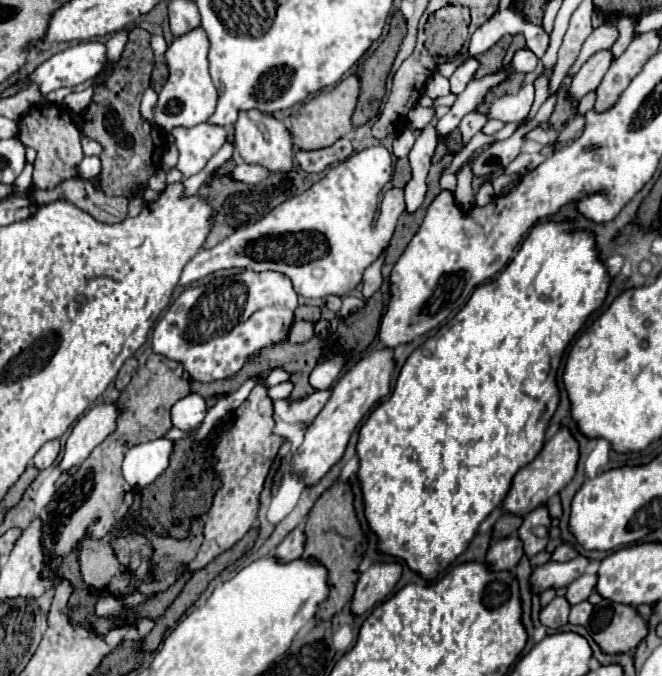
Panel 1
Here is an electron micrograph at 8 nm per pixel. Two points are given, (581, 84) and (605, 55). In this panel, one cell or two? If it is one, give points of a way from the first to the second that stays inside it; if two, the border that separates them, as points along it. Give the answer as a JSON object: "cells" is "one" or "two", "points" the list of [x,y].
{"cells":"one","points":[[597,72]]}

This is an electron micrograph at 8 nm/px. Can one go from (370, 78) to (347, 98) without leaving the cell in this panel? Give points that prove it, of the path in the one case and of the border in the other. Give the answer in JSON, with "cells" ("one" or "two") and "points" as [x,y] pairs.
{"cells":"two","points":[[355,129],[352,125],[352,115],[354,114],[358,102],[358,97],[360,94],[360,80],[356,73]]}

